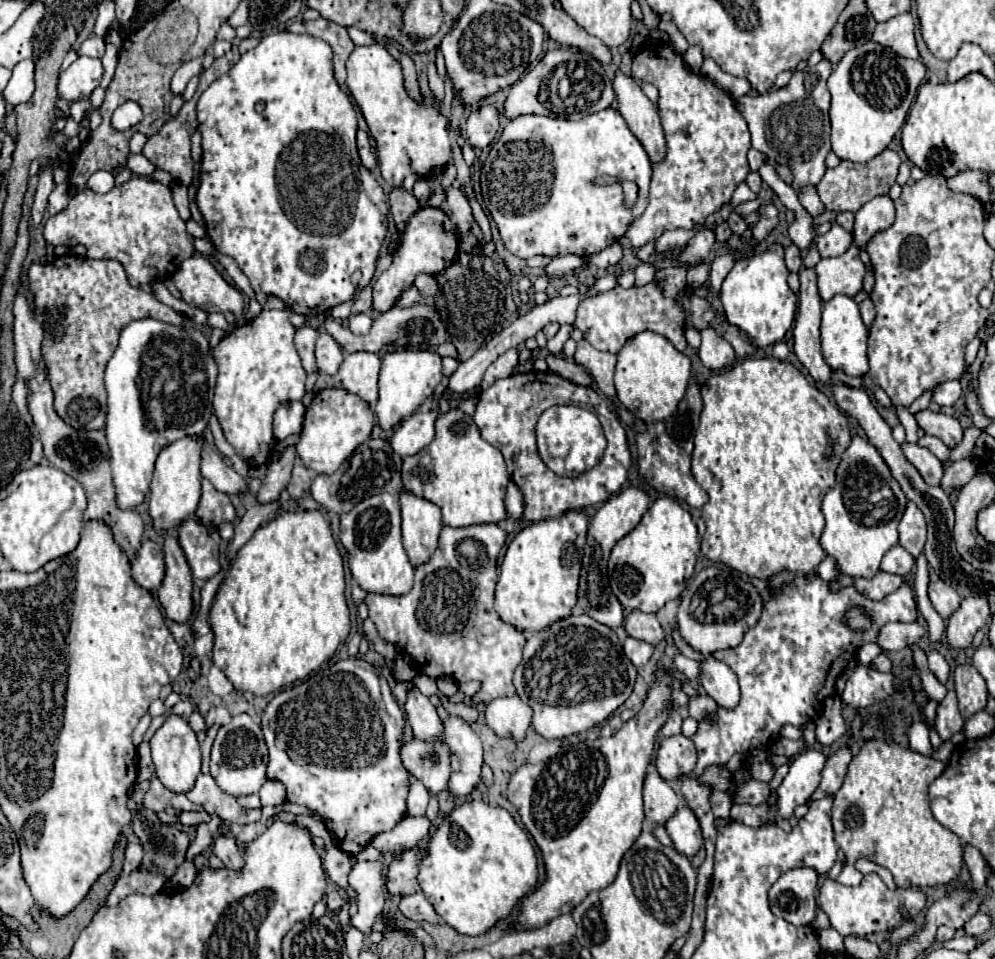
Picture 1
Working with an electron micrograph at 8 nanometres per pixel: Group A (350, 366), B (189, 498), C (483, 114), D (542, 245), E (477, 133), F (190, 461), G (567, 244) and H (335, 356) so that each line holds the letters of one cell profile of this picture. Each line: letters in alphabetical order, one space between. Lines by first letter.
A
B F
C E
D G
H

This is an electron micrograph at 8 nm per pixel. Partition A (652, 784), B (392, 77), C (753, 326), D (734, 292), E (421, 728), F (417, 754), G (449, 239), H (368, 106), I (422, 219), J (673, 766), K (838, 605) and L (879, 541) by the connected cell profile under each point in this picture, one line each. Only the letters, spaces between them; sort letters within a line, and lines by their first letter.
A
B H
C D
E
F
G I
J
K
L

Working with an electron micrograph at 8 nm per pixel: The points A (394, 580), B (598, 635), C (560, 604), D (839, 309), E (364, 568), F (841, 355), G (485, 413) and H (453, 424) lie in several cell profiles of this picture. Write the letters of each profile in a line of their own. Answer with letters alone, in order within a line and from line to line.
A E
B
C
D F
G
H

